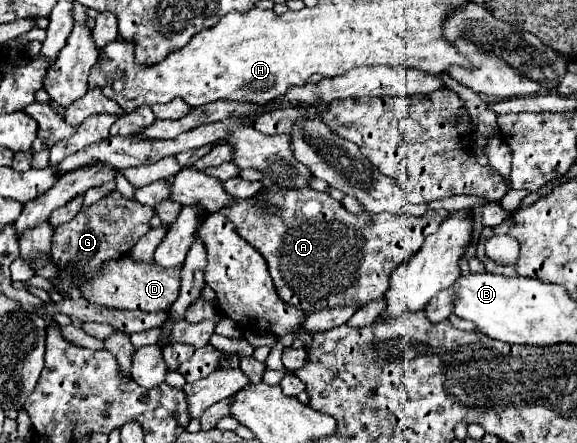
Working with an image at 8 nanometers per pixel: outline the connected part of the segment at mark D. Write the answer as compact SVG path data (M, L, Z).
M131 256L111 260L105 268L91 278L91 284L85 284L83 296L99 306L119 308L119 310L145 310L145 312L163 312L179 296L179 268L161 268L157 264L139 264Z

